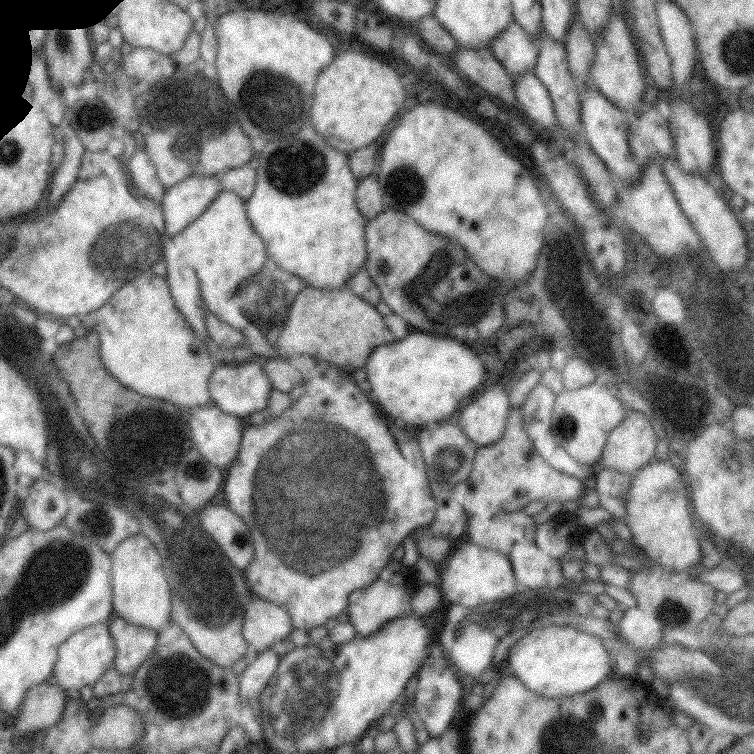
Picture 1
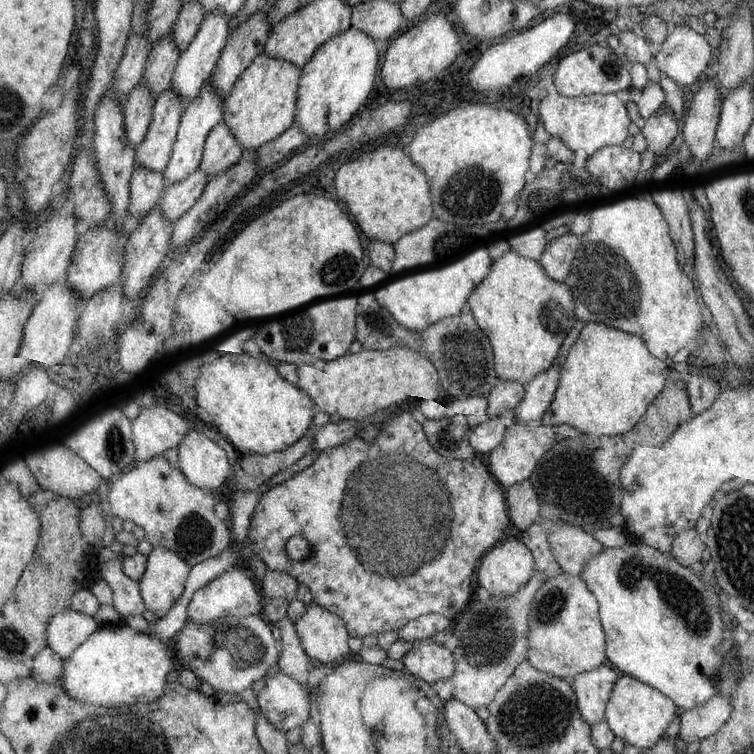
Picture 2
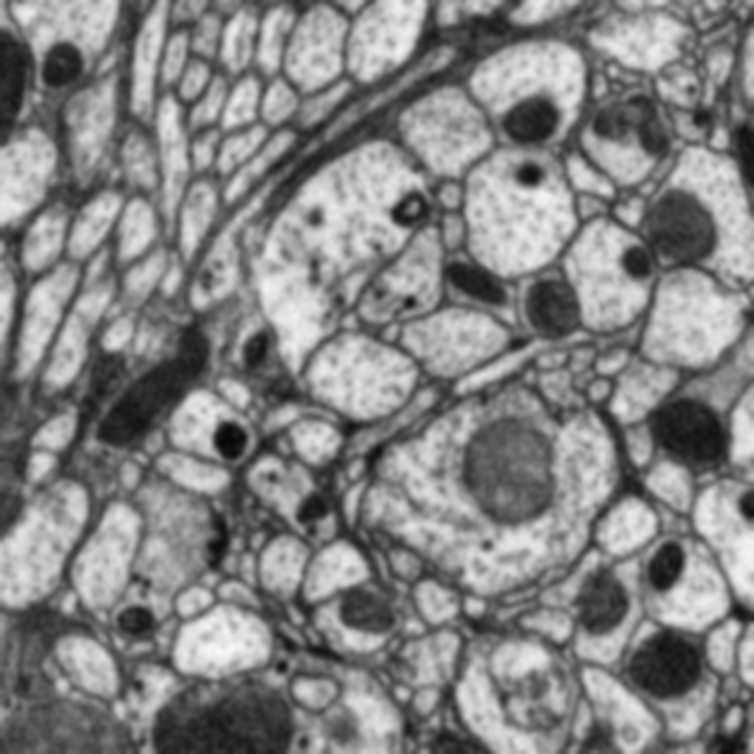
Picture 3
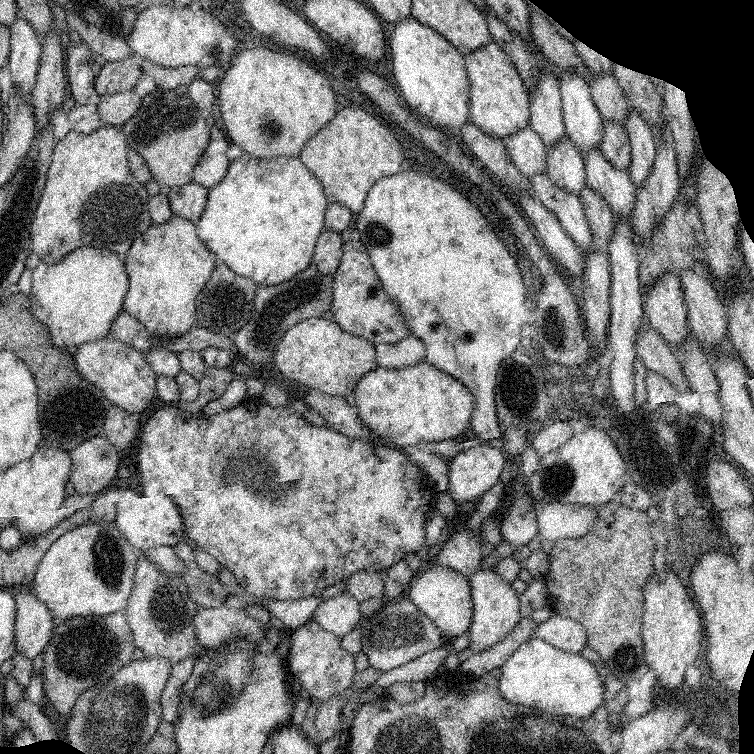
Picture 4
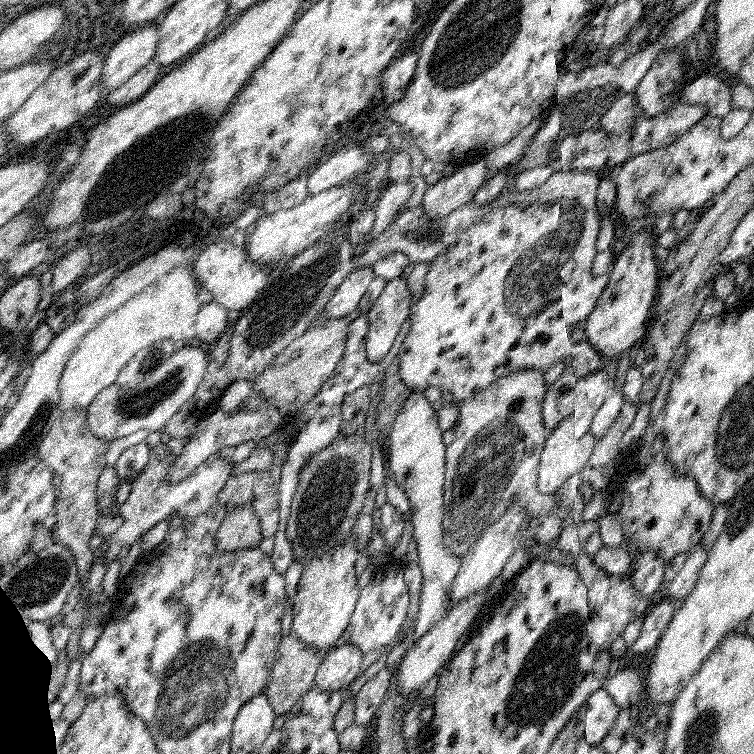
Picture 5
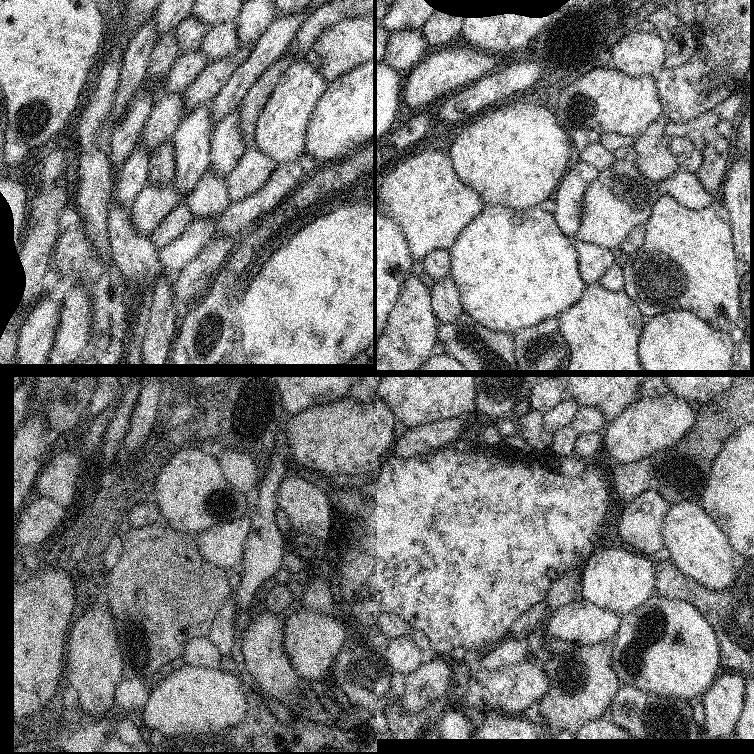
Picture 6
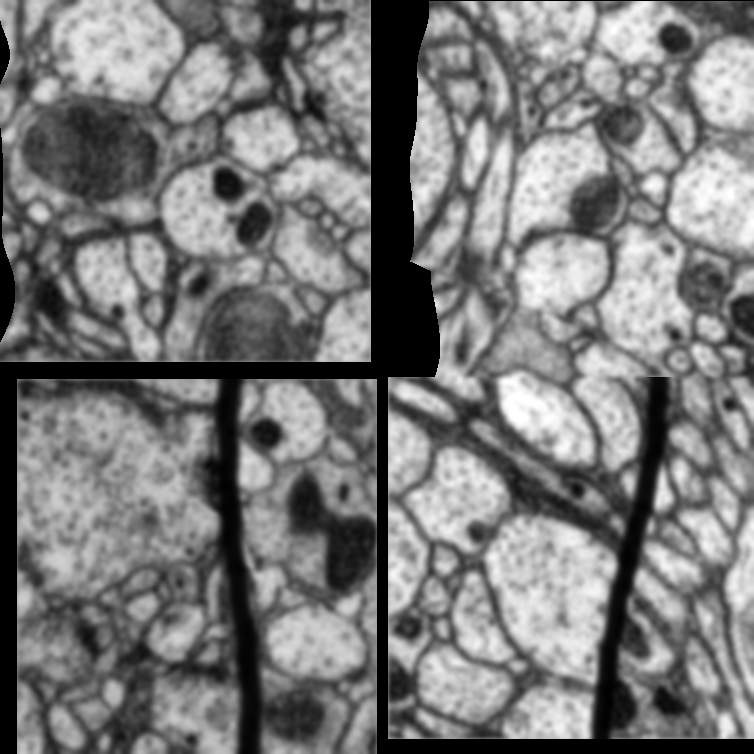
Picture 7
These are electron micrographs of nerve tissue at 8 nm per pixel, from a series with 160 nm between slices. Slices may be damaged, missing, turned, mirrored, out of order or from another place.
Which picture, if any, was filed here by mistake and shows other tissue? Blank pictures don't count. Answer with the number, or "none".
5

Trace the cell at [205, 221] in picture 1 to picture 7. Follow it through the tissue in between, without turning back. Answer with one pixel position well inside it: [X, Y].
[642, 314]

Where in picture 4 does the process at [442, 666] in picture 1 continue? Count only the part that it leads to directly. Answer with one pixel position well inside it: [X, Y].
[317, 661]

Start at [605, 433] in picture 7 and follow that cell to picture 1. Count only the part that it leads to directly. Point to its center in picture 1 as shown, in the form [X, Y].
[474, 4]

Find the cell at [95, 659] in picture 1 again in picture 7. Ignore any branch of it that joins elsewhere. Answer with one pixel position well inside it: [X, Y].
[112, 291]

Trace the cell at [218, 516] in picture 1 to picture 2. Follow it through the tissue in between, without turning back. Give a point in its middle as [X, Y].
[504, 569]

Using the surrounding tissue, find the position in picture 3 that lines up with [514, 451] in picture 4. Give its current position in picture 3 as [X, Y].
[271, 423]

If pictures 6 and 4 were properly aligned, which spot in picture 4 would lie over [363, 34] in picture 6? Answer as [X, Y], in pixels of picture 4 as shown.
[440, 15]

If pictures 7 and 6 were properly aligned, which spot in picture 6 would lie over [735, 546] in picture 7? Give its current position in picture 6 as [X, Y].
[107, 255]

